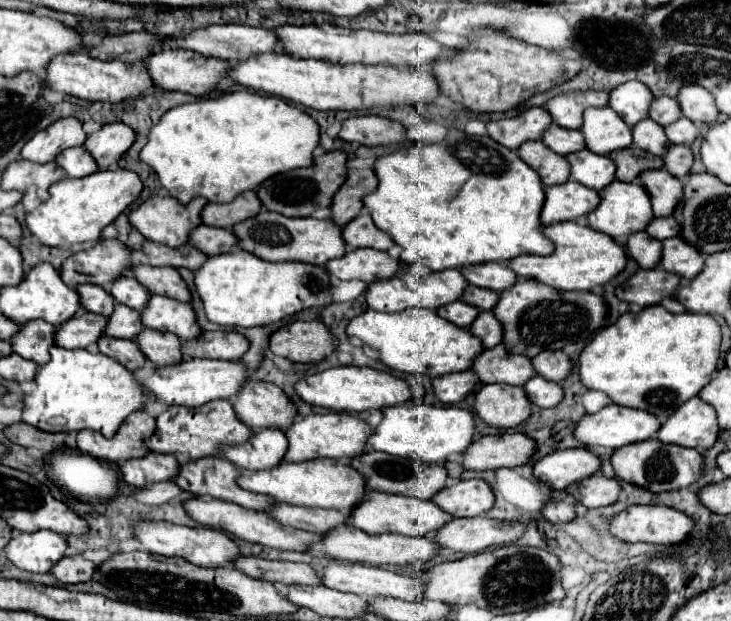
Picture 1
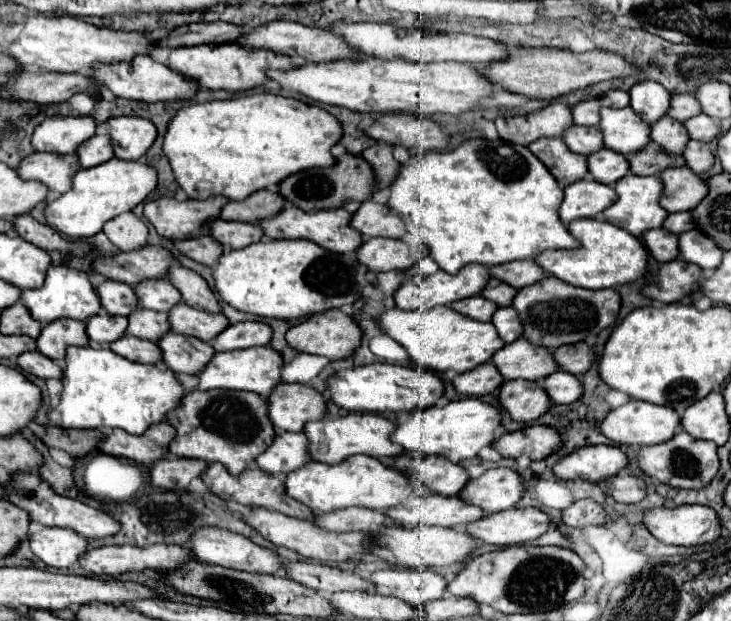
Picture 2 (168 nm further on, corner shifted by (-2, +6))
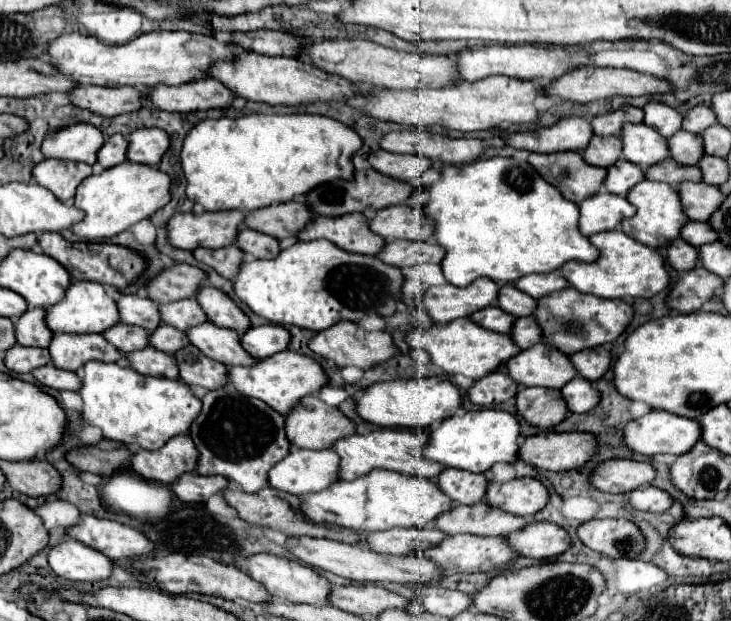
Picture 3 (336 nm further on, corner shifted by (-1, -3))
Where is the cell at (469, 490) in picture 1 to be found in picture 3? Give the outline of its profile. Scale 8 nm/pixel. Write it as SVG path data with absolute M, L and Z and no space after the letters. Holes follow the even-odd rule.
M519 477L509 483L489 483L485 501L491 507L509 511L513 515L533 517L547 505L549 493L541 481L533 477Z

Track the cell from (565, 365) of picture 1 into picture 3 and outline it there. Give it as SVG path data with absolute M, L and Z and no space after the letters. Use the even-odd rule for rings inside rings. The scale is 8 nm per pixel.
M605 347L583 349L583 351L575 353L575 355L571 355L571 361L573 361L573 365L575 365L575 369L579 371L581 377L585 377L585 379L595 383L609 369L611 353Z

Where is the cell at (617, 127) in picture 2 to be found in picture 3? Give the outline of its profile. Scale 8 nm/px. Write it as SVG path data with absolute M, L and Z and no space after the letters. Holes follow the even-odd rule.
M625 123L621 141L623 141L623 157L643 169L657 165L669 157L667 139L645 123L639 125Z

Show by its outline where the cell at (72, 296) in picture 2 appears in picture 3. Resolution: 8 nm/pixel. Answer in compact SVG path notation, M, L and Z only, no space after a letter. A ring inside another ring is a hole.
M73 281L73 285L67 289L63 301L47 309L47 325L53 333L105 333L113 325L119 323L119 311L115 301L105 293L105 287L95 281Z

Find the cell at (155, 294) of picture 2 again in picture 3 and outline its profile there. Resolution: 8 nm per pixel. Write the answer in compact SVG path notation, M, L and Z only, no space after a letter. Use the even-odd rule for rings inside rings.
M181 299L169 305L159 305L163 323L173 325L181 331L187 331L189 327L195 327L197 323L209 321L205 311L201 311L201 305L195 299Z

